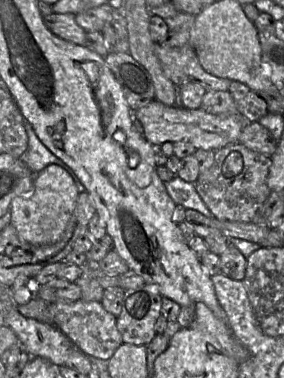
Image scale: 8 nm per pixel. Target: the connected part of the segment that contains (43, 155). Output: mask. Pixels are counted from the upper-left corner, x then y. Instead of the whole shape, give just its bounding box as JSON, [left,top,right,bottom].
[22,119,87,193]

